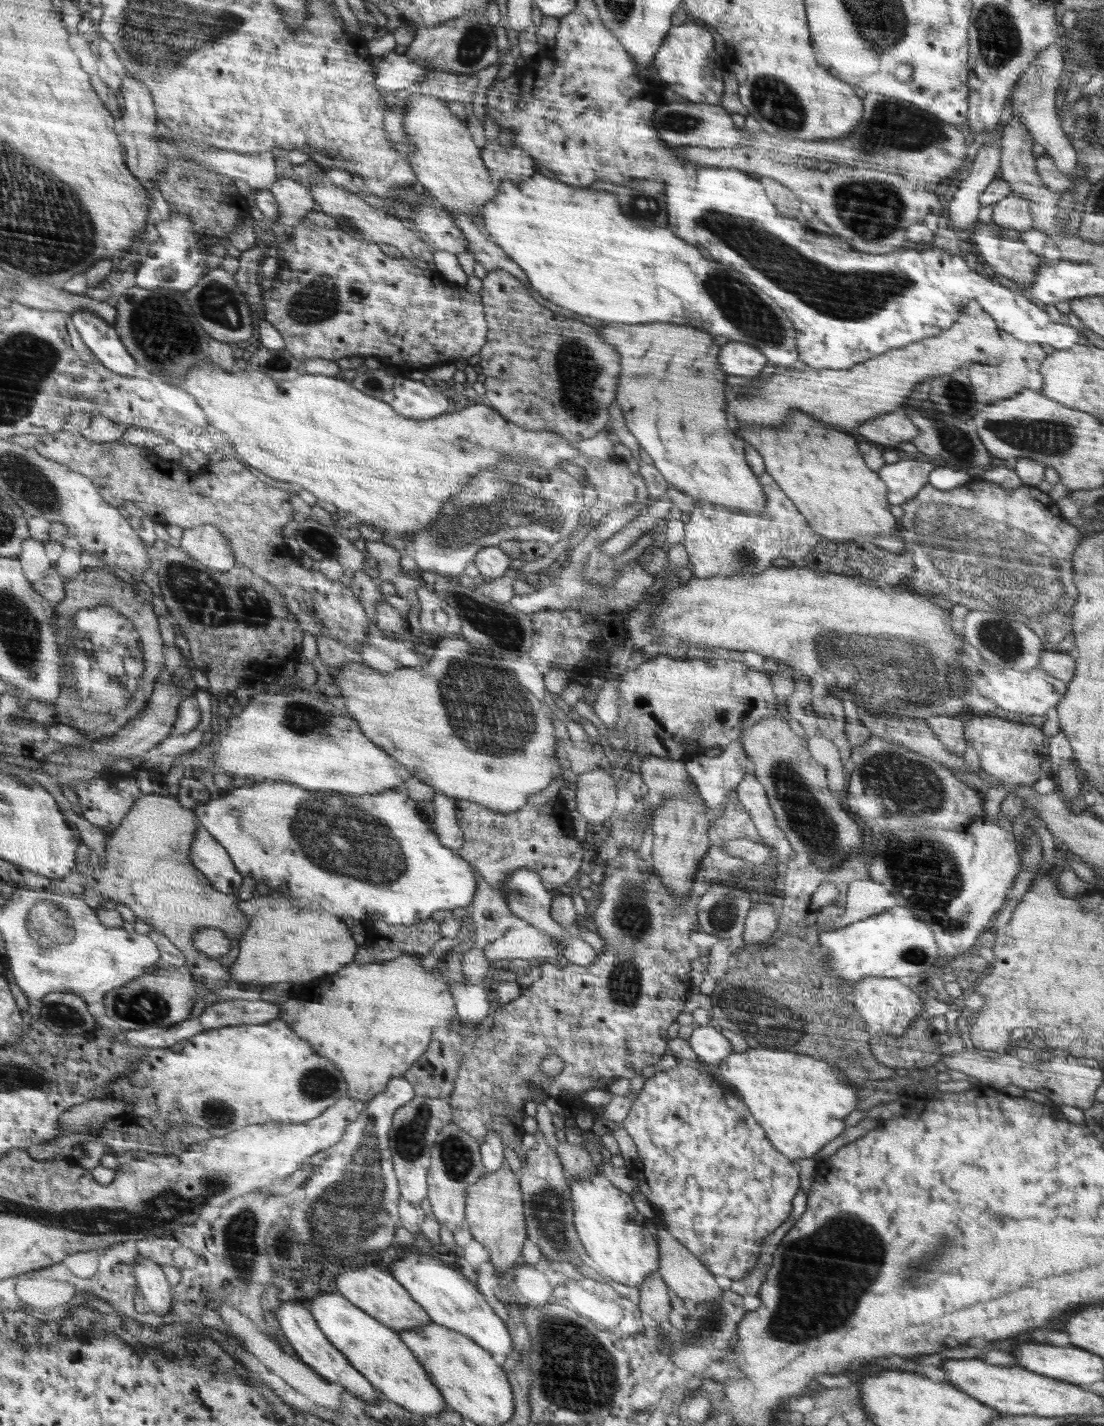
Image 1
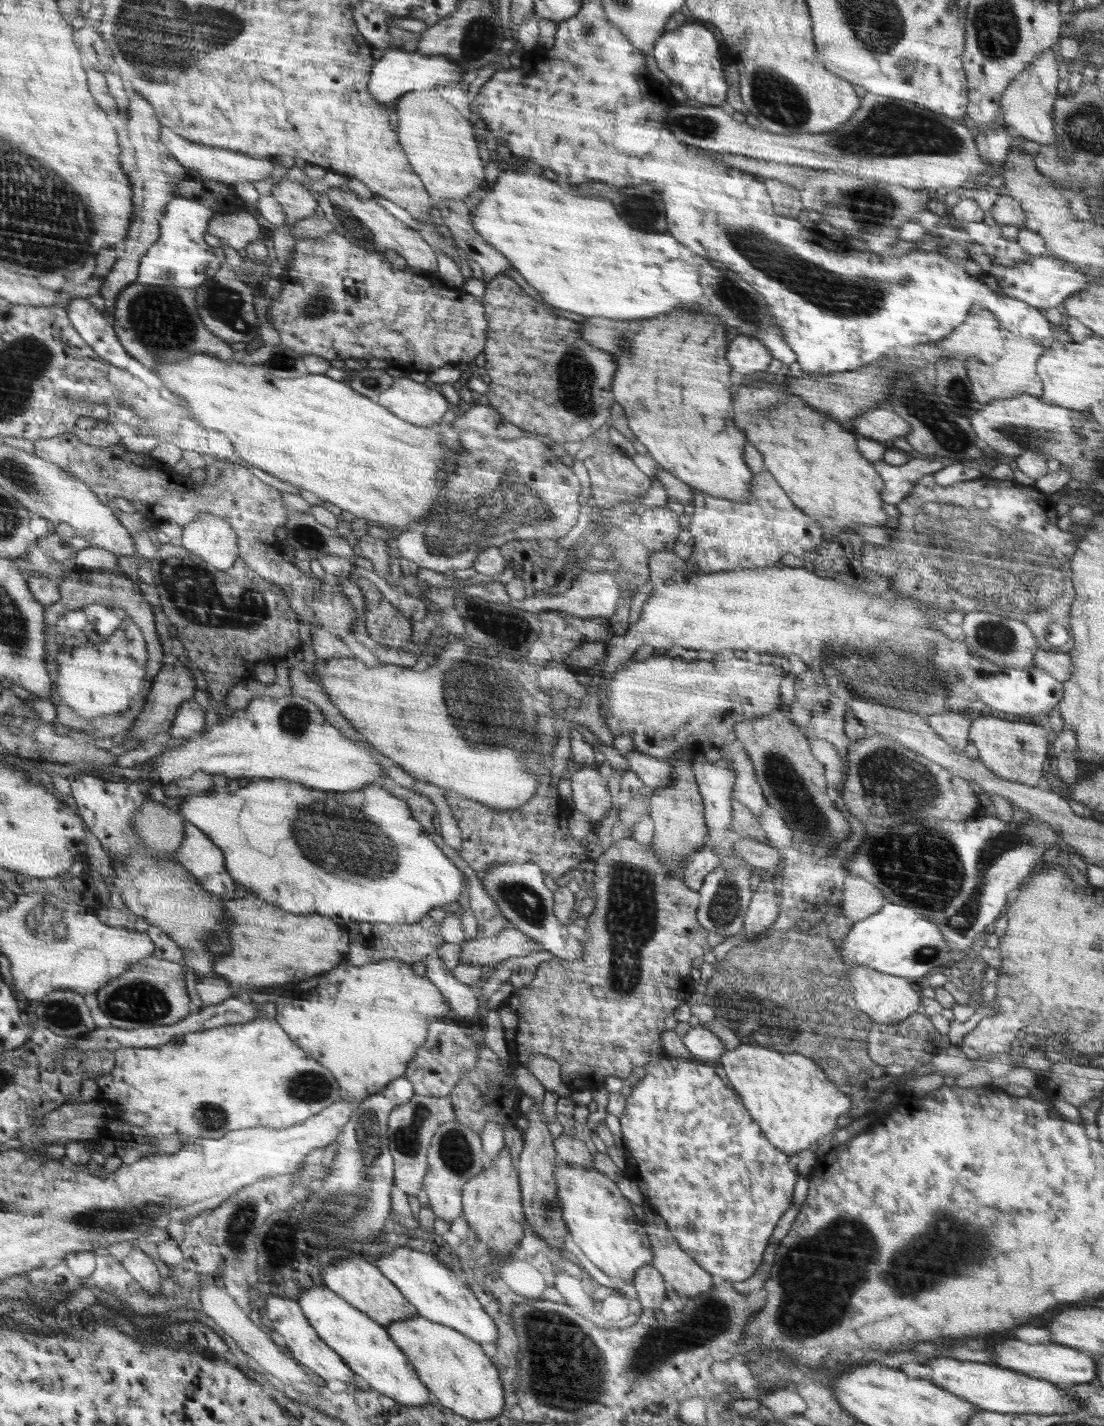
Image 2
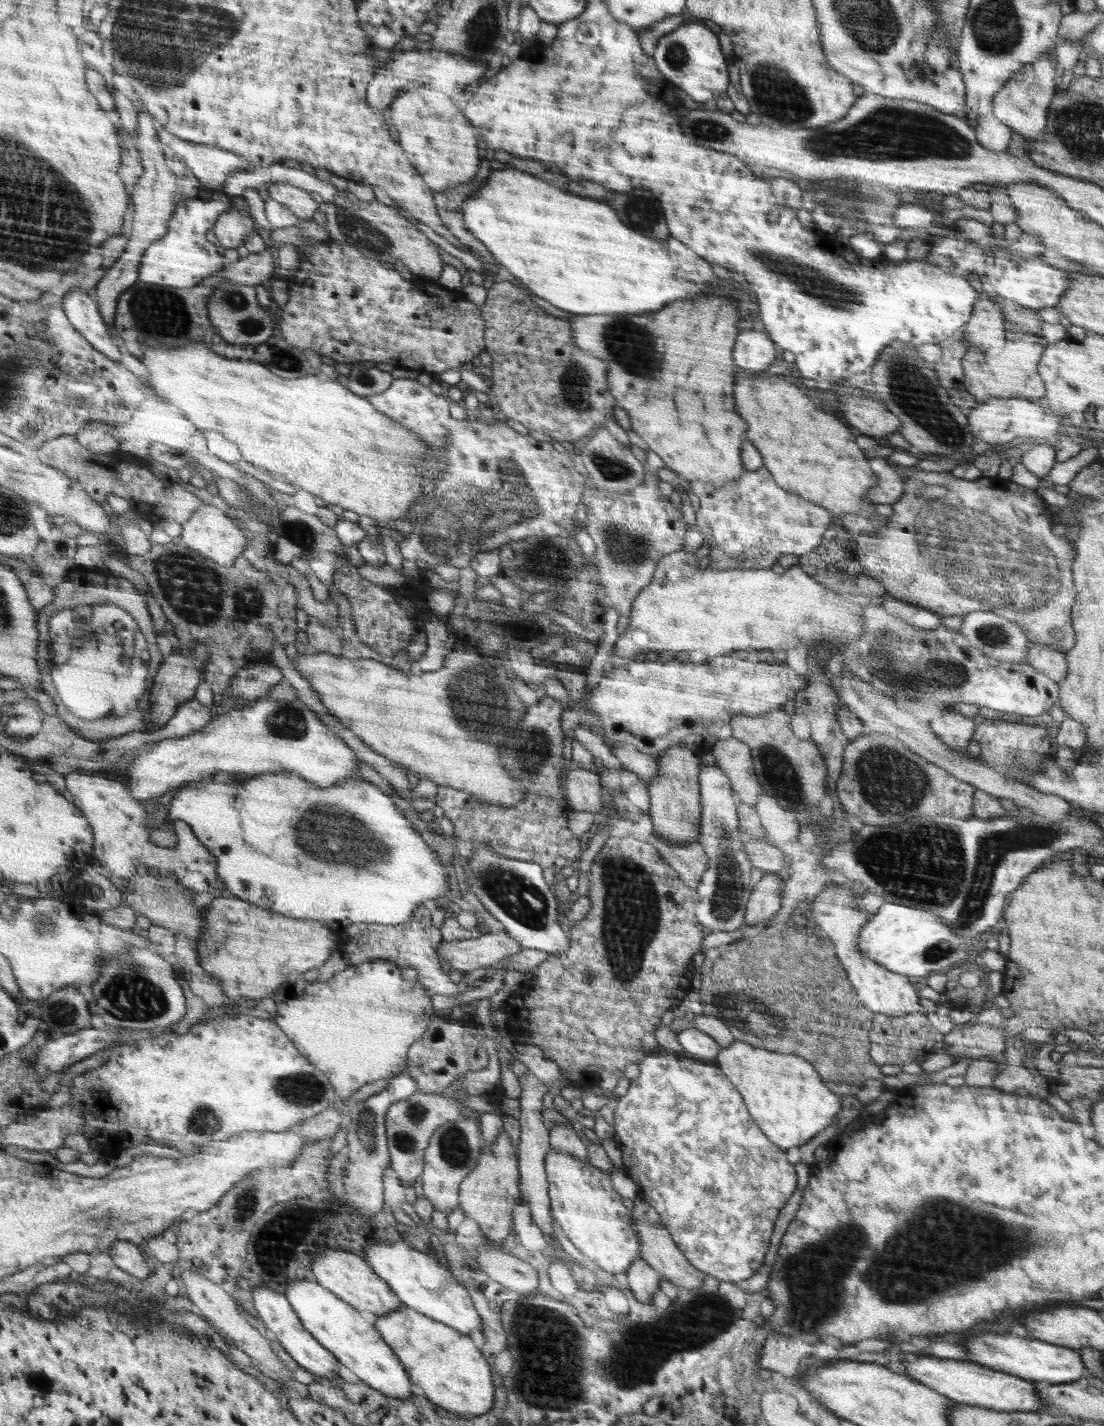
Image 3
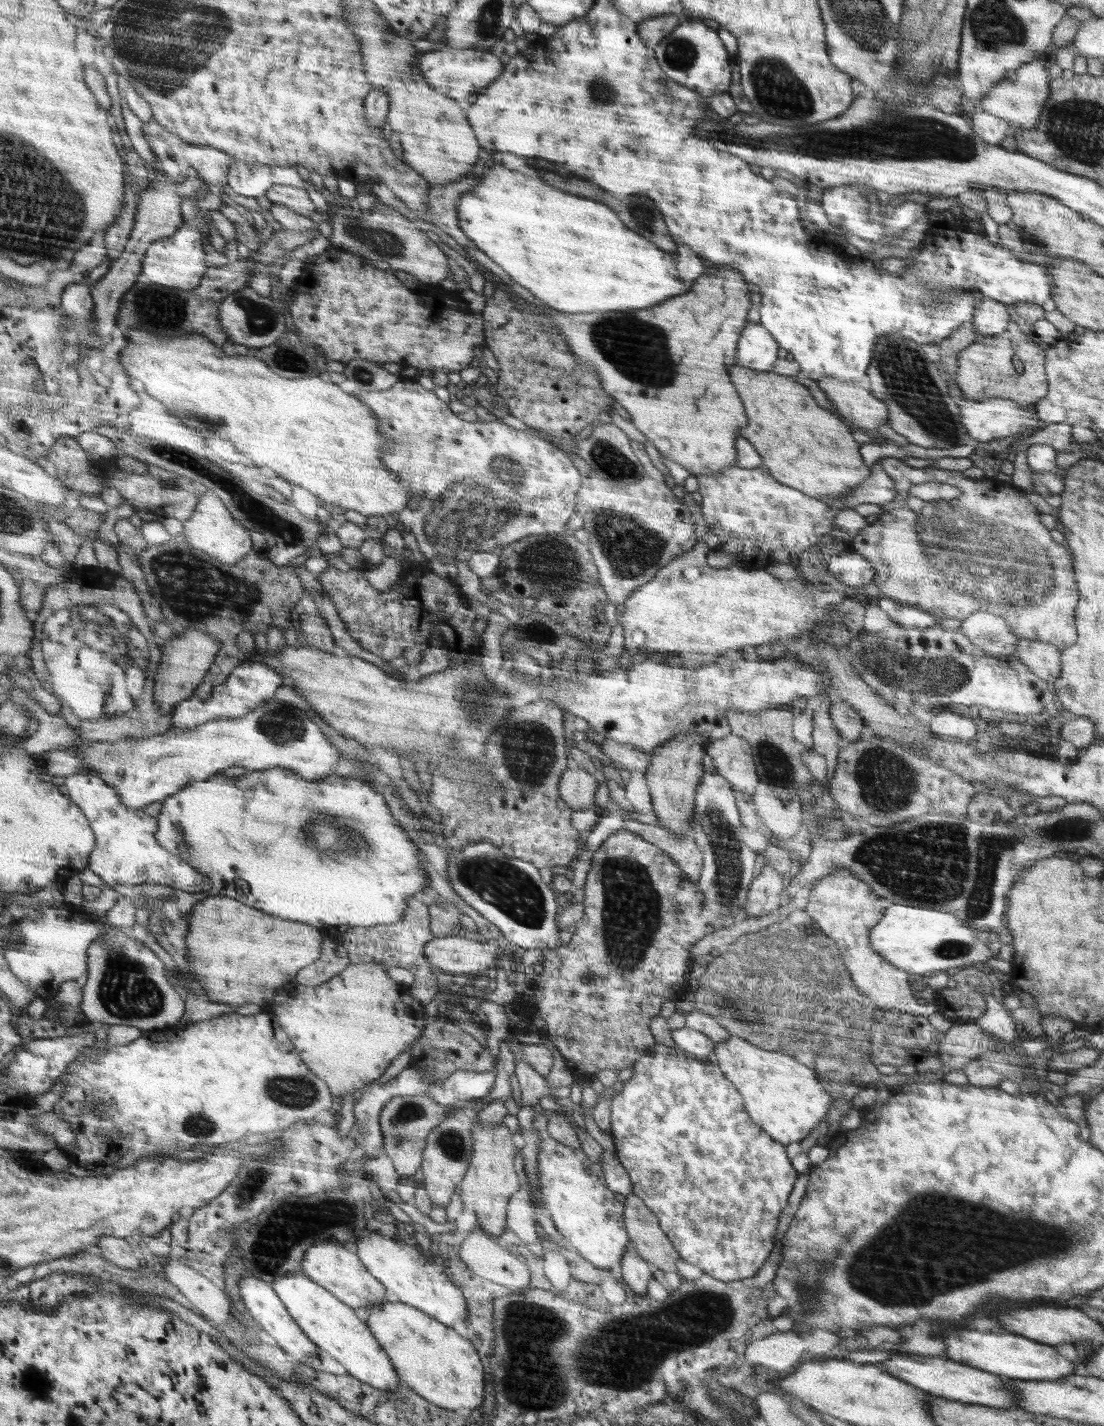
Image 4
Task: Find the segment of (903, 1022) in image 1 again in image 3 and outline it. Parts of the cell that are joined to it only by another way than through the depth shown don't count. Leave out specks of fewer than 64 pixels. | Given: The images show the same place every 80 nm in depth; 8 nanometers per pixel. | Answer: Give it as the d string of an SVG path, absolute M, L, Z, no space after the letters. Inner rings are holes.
M841 882L824 887L812 901L807 913L816 928L821 932L826 932L826 936L832 940L834 946L838 948L837 955L845 964L849 971L850 982L858 990L858 996L862 999L862 1004L874 1014L885 1014L889 1017L904 1017L910 1013L925 1013L920 1006L920 998L912 984L908 982L908 977L903 974L888 970L885 966L879 965L875 960L868 958L858 947L858 938L861 928L871 919L871 914L858 910L857 894L850 885Z

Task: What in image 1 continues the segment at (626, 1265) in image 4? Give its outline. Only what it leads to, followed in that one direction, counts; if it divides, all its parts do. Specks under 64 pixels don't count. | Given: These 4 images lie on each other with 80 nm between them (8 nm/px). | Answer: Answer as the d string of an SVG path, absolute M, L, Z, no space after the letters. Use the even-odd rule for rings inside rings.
M650 1274L650 1278L646 1278L642 1282L639 1290L639 1308L642 1313L646 1313L654 1319L657 1324L656 1328L659 1328L662 1321L669 1321L671 1291L667 1284L661 1280L659 1274Z

